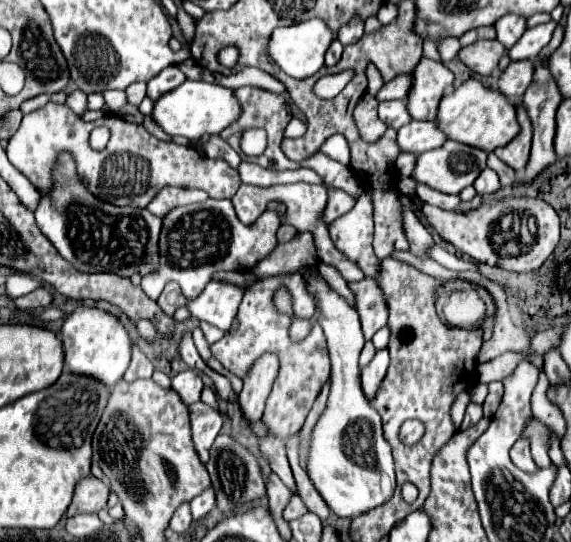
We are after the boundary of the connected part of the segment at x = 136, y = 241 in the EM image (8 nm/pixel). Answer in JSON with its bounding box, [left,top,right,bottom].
[36,151,162,277]

